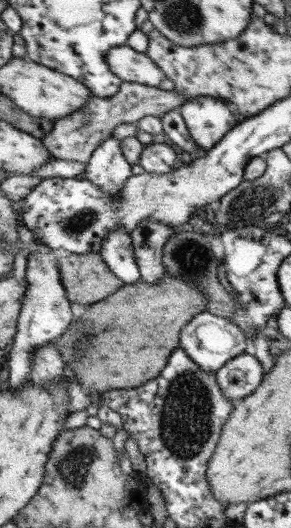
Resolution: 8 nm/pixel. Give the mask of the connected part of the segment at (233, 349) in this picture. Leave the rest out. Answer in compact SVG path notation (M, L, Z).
M205 311L191 318L191 323L187 323L181 329L178 348L183 349L203 371L216 373L230 359L251 349L246 336L240 330L230 319L217 317Z

